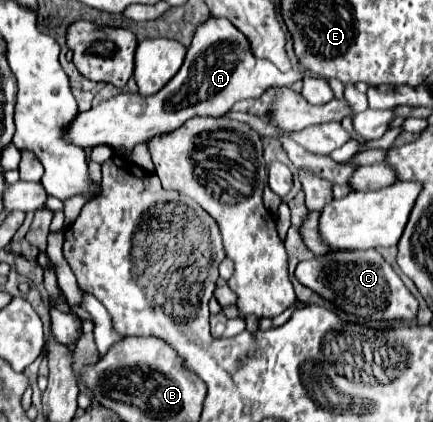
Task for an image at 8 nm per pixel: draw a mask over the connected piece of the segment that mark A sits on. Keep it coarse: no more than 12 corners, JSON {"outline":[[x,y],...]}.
{"outline":[[227,19],[197,27],[159,93],[119,93],[65,137],[129,157],[195,115],[291,86]]}

